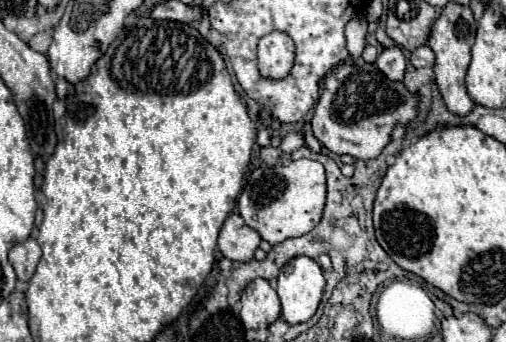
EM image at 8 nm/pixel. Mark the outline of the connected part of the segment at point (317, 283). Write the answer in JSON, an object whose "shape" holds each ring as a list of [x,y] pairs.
{"shape":[[[294,257],[288,261],[280,269],[276,285],[284,321],[296,325],[310,319],[320,305],[324,285],[322,269],[314,259]]]}

